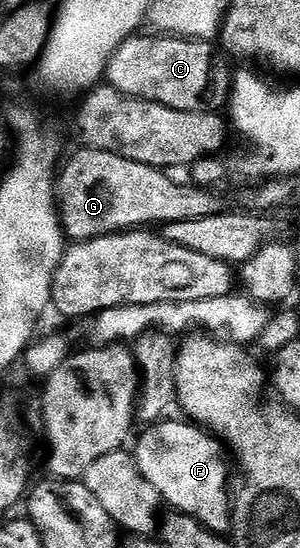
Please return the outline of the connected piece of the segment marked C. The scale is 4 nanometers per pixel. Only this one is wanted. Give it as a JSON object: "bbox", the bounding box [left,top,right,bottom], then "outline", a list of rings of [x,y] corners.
{"bbox":[105,36,231,114],"outline":[[[172,36],[141,37],[129,38],[109,57],[109,67],[105,70],[108,85],[115,87],[121,94],[155,104],[163,104],[167,108],[175,108],[179,112],[215,114],[226,109],[231,93],[231,69],[229,70],[228,66],[230,63],[222,57],[213,42],[195,42],[188,38]]]}

